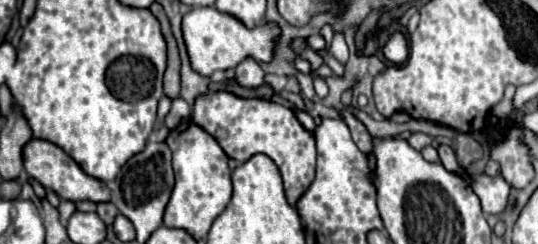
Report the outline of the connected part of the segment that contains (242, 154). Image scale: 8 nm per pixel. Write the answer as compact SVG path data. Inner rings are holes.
M208 92L194 102L194 122L212 134L222 150L238 162L246 162L258 152L270 156L282 174L286 198L292 206L312 184L316 170L314 132L306 130L290 108L260 98L238 98L230 92Z

